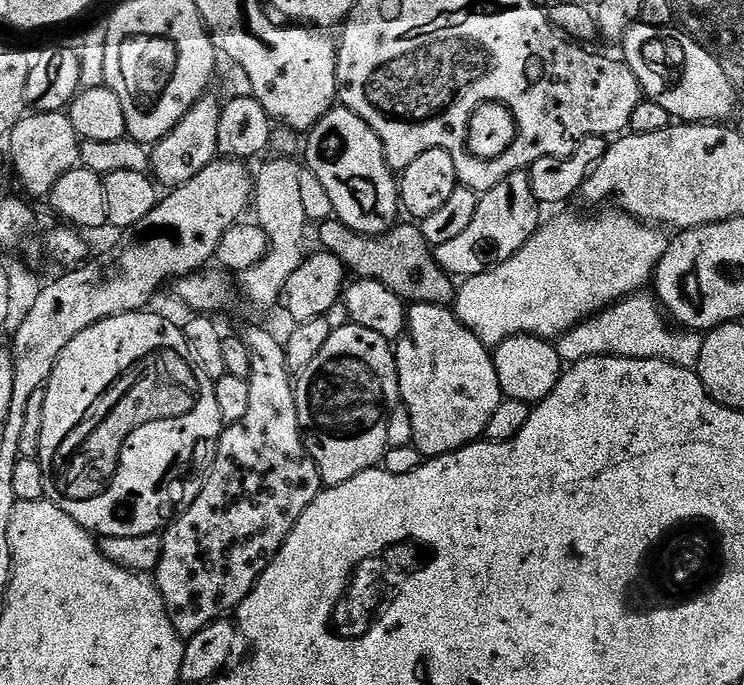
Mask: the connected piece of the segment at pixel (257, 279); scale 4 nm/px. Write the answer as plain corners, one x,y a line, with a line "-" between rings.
273,158
254,172
254,212
255,223
268,236
268,252
258,262
258,266
250,266
250,270
239,273
240,292
256,308
276,308
280,303
282,286
290,274
298,269
306,257
304,250
304,227
309,227
310,221
302,206
301,188
298,183
299,163
292,158

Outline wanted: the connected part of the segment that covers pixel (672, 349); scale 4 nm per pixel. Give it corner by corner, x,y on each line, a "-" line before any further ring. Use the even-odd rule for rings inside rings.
637,294
580,321
575,328
559,337
555,345
561,361
569,365
595,356
625,356
631,360
668,360
674,366
695,369
698,358
702,358
704,336
695,330
684,330
681,336
675,336
667,323
669,321
655,295

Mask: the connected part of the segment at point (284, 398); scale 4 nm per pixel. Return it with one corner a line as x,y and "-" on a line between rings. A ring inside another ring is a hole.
248,328
242,332
246,350
250,350
250,407
242,422
227,425
216,444
216,457
204,480
198,498
183,509
163,529
162,558
154,579
162,594
162,602
170,614
170,622
180,637
198,634
207,624
235,613
237,606
250,594
260,575
284,545
290,530
306,514
306,506
322,491
318,466
304,448
304,437
298,422
296,389
288,371
284,344
264,328

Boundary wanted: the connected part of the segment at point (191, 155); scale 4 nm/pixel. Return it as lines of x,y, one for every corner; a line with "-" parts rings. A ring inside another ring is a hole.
205,94
201,100
193,106
185,116
151,149
152,167
151,175
165,189
177,188
179,184
190,182
198,170
202,170
207,164
217,159
218,146
218,122
221,112
221,101
216,101
212,94
-
164,183
164,184
163,184

